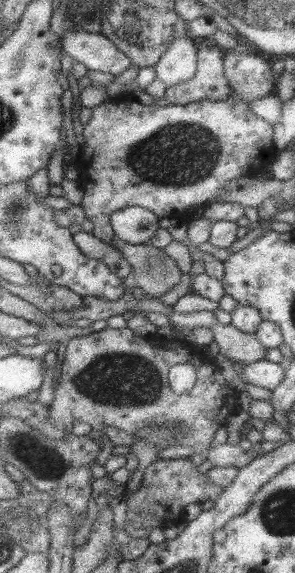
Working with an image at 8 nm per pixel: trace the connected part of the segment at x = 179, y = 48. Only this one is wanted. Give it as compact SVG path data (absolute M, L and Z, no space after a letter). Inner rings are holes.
M189 33L174 38L154 65L156 78L167 86L191 79L195 75L198 48L192 38Z

